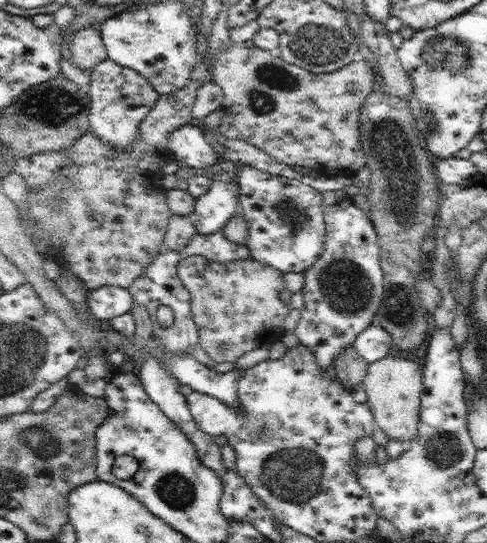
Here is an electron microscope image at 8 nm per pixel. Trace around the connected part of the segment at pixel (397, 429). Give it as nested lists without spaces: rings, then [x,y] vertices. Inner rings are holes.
[[[387,355],[371,363],[363,379],[367,400],[377,427],[391,440],[410,442],[419,434],[420,400],[423,392],[423,362],[414,358]]]

